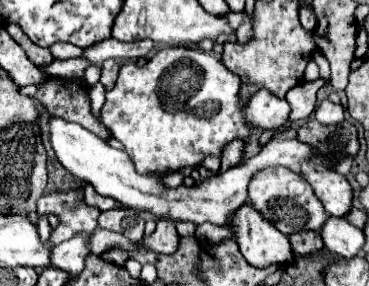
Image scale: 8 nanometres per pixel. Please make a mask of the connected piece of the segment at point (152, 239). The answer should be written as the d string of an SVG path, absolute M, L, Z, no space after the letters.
M158 220L156 230L152 236L144 236L140 240L140 244L148 250L160 252L160 254L172 254L178 248L178 234L176 234L176 226L170 220Z

